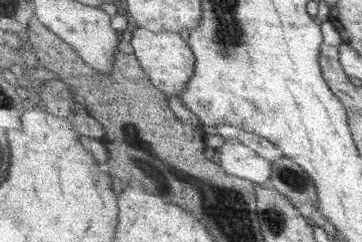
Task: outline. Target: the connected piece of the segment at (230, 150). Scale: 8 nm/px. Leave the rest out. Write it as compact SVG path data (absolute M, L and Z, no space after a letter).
M227 138L219 148L220 166L229 176L235 176L254 184L270 185L273 164L263 159L253 149L245 147L236 138Z

